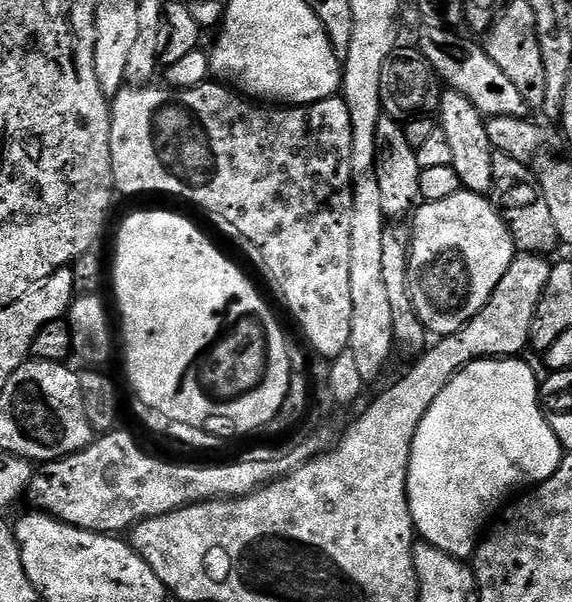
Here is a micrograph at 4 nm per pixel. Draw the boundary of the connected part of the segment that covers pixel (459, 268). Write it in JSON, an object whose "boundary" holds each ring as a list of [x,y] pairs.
{"boundary":[[[464,189],[456,191],[444,201],[422,202],[412,219],[407,265],[411,305],[430,336],[454,335],[485,308],[491,293],[495,293],[495,285],[503,281],[503,273],[507,273],[515,258],[513,238],[492,202],[484,195],[476,195],[474,191]]]}

